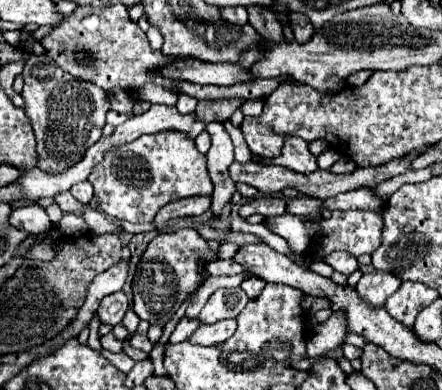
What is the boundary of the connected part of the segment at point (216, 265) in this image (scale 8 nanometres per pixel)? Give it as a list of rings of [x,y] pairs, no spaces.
[[[212,260],[206,264],[206,272],[210,276],[232,276],[232,274],[240,274],[244,272],[244,268],[240,264],[236,264],[234,260]]]

